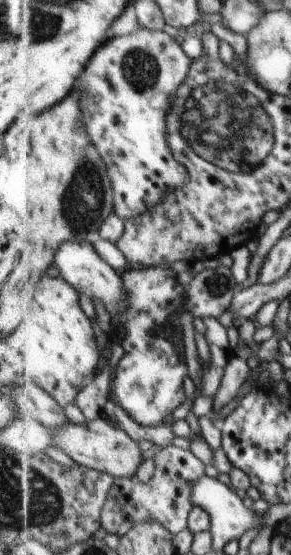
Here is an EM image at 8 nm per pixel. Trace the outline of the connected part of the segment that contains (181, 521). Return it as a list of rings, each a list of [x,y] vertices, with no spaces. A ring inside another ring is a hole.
[[[169,445],[154,456],[156,467],[145,484],[137,476],[116,478],[109,498],[102,510],[101,526],[107,534],[123,538],[135,524],[157,520],[163,528],[168,528],[174,535],[189,529],[189,516],[195,508],[192,499],[194,483],[205,474],[205,466],[193,452]]]

